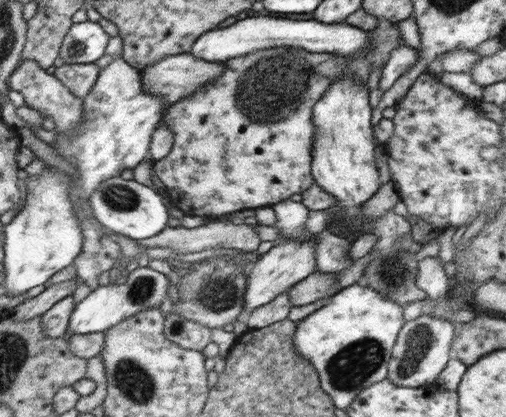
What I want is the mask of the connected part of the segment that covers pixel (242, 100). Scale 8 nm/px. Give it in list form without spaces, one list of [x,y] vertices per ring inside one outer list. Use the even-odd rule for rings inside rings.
[[[392,24],[389,28],[375,28],[369,34],[370,38],[368,38],[367,51],[361,51],[361,53],[349,57],[349,59],[330,55],[329,53],[311,53],[293,47],[271,47],[269,49],[255,51],[255,54],[251,53],[241,57],[233,57],[229,61],[220,63],[223,66],[223,73],[217,75],[217,80],[207,81],[207,83],[203,83],[203,87],[198,87],[195,93],[172,102],[167,107],[167,113],[163,114],[163,124],[171,130],[173,144],[163,158],[154,161],[155,176],[158,182],[161,182],[165,187],[165,192],[172,206],[177,207],[183,214],[192,217],[225,216],[225,214],[228,215],[231,212],[237,212],[237,210],[245,210],[245,208],[269,207],[269,204],[286,200],[291,194],[300,194],[303,190],[307,190],[314,182],[310,168],[314,150],[314,142],[311,140],[313,140],[313,134],[315,134],[315,125],[311,123],[310,116],[310,109],[313,104],[327,90],[327,86],[329,86],[331,80],[347,76],[347,70],[353,74],[353,80],[357,84],[366,84],[367,78],[369,78],[369,72],[373,70],[373,66],[380,69],[385,65],[385,62],[389,61],[391,50],[395,49],[395,46],[397,46],[400,40],[403,42],[398,27],[395,24]]]

